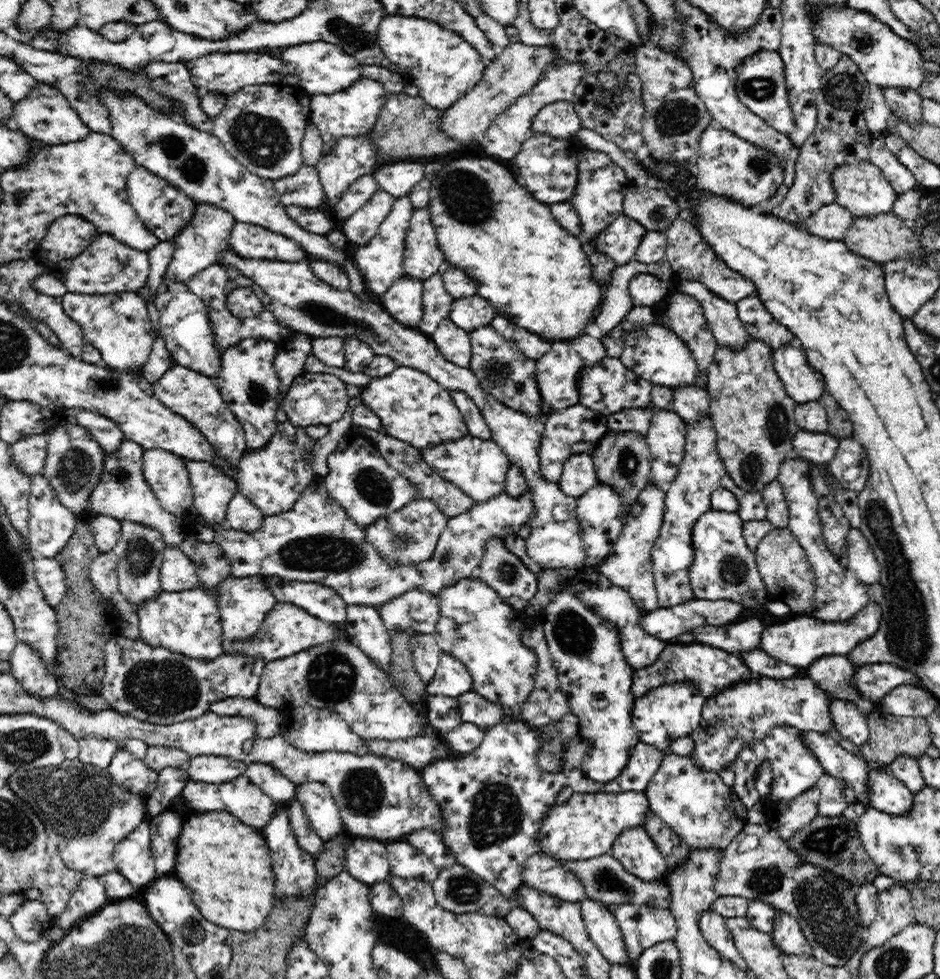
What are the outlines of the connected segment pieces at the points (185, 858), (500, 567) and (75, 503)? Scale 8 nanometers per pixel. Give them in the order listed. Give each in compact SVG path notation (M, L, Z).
M212 810L212 812L189 813L185 815L177 847L177 863L172 875L177 879L180 879L180 882L182 882L182 884L184 884L189 890L192 902L198 907L200 914L202 914L206 920L213 922L216 926L221 926L230 931L238 932L254 932L267 921L268 914L270 914L272 907L277 901L274 896L275 876L268 845L265 843L265 838L263 838L258 828L248 826L246 823L242 822L240 818L234 816L230 812L218 812L217 810Z
M494 539L486 544L484 557L475 573L475 577L482 583L496 590L496 593L508 605L522 613L525 612L525 606L534 597L536 590L538 590L538 579L536 579L536 576L538 574L533 574L512 552L507 550L506 544L502 539Z
M64 423L46 432L47 457L42 474L54 489L58 501L72 510L78 518L89 510L87 502L102 474L107 453L95 442L90 431L74 423Z

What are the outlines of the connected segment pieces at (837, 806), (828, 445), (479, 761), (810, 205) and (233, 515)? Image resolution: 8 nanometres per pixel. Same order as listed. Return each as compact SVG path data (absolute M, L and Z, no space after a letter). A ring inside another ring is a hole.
M824 773L815 784L820 792L818 801L819 814L825 817L835 817L843 814L844 809L857 802L856 794L850 785L842 779L834 778Z
M799 428L792 439L792 448L799 458L812 463L829 464L837 453L839 439L829 432L806 432Z
M522 720L500 722L486 729L485 737L477 749L453 760L446 759L430 763L418 771L428 793L434 797L442 813L445 825L438 833L449 852L454 855L455 862L495 886L513 904L517 899L519 886L524 883L521 874L525 860L532 854L541 852L537 843L541 820L556 802L556 797L565 786L572 788L576 793L645 792L650 778L658 772L666 753L640 740L629 752L629 761L621 774L613 781L602 784L591 781L582 771L582 758L586 750L590 748L589 742L582 735L567 744L561 769L558 772L548 772L542 769L537 762L541 748L540 735L529 724Z
M842 53L836 66L822 72L817 98L817 125L814 132L801 146L796 158L796 177L780 205L772 212L792 225L801 222L822 206L834 203L836 192L832 185L832 176L837 167L854 165L856 162L869 162L870 142L874 135L868 130L863 111L869 100L870 84L859 67Z
M237 492L228 503L226 523L228 528L246 533L258 531L266 516L241 492Z

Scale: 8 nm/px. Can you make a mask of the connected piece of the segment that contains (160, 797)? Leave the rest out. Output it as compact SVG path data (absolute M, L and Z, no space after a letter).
M166 767L157 773L157 788L145 797L148 818L171 809L172 802L181 796L184 785L190 779L187 771L178 767Z

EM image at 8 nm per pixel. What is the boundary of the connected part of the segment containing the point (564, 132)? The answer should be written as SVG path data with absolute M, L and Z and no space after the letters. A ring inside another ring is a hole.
M559 101L545 105L531 118L531 132L549 134L552 138L573 138L582 128L582 121L574 104Z

